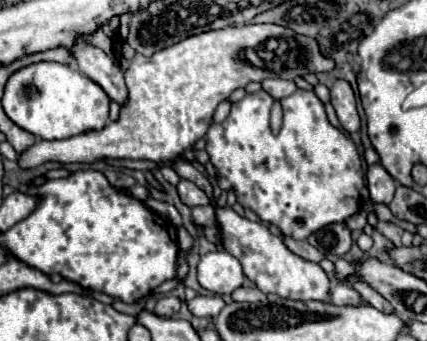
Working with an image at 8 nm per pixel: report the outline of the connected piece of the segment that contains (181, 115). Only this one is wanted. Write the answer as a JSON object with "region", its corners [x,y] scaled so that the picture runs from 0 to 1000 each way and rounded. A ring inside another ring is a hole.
{"region":[[[574,70],[574,76],[536,76],[504,94],[475,94],[461,106],[443,106],[405,135],[391,135],[363,164],[326,164],[307,170],[302,199],[288,211],[297,246],[297,293],[283,305],[279,346],[255,358],[237,381],[194,387],[152,411],[87,411],[63,446],[44,452],[49,493],[87,493],[105,475],[171,481],[171,475],[232,475],[241,463],[260,469],[354,469],[368,481],[396,475],[424,457],[438,434],[447,434],[489,375],[494,340],[518,293],[532,293],[550,258],[574,258],[583,240],[611,240],[621,229],[663,229],[686,235],[691,223],[714,223],[719,211],[766,211],[785,188],[761,170],[747,147],[747,129],[733,111],[681,94],[677,82],[649,70]]]}

